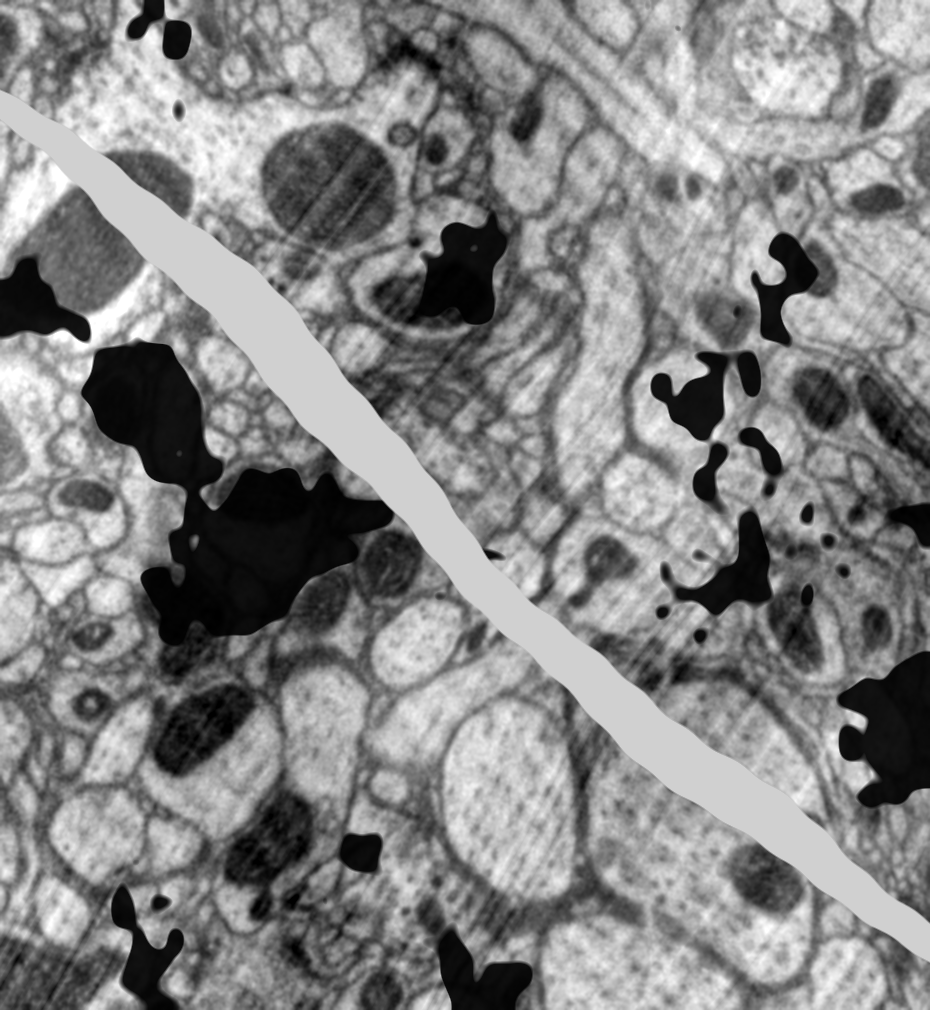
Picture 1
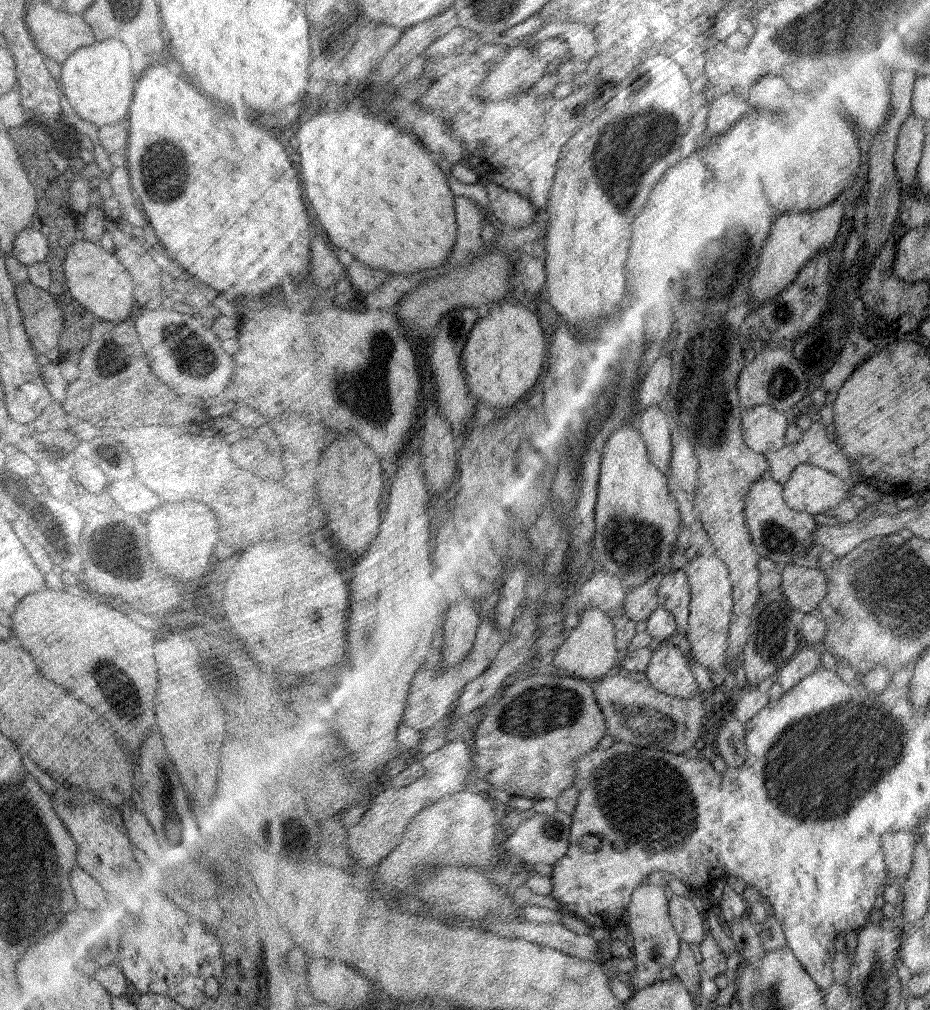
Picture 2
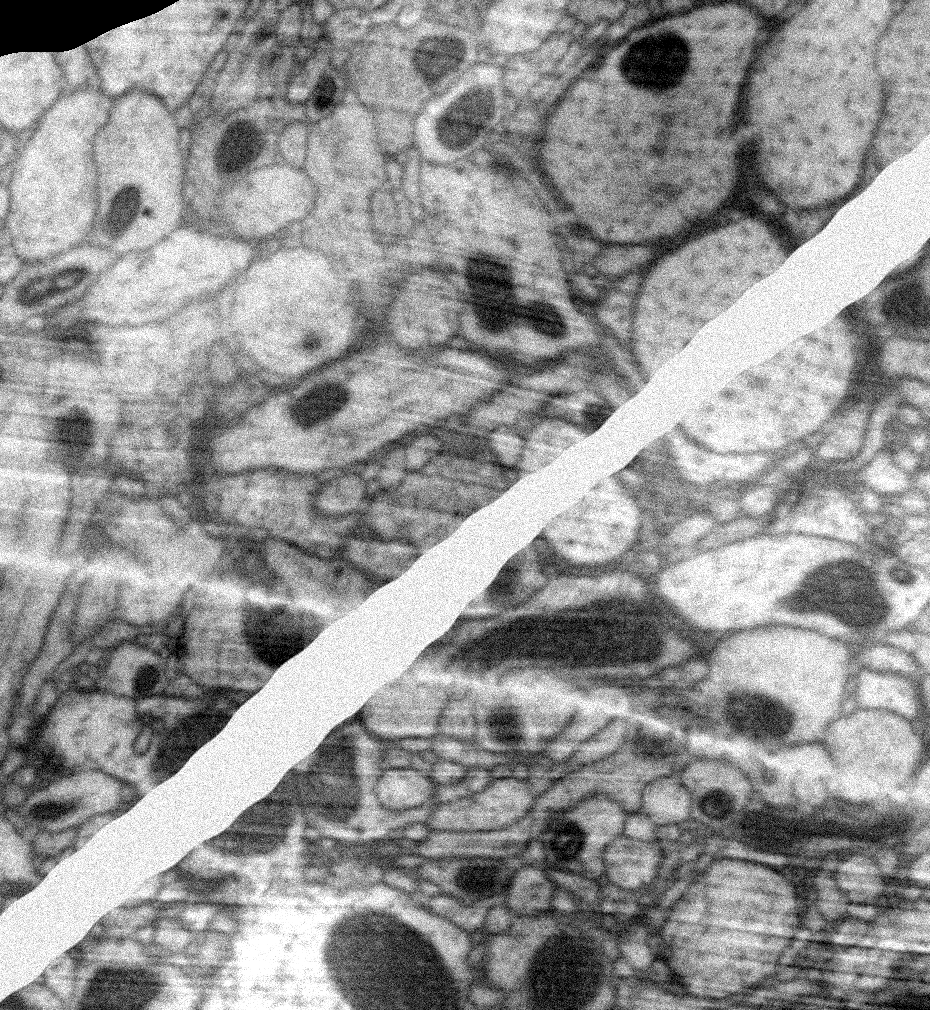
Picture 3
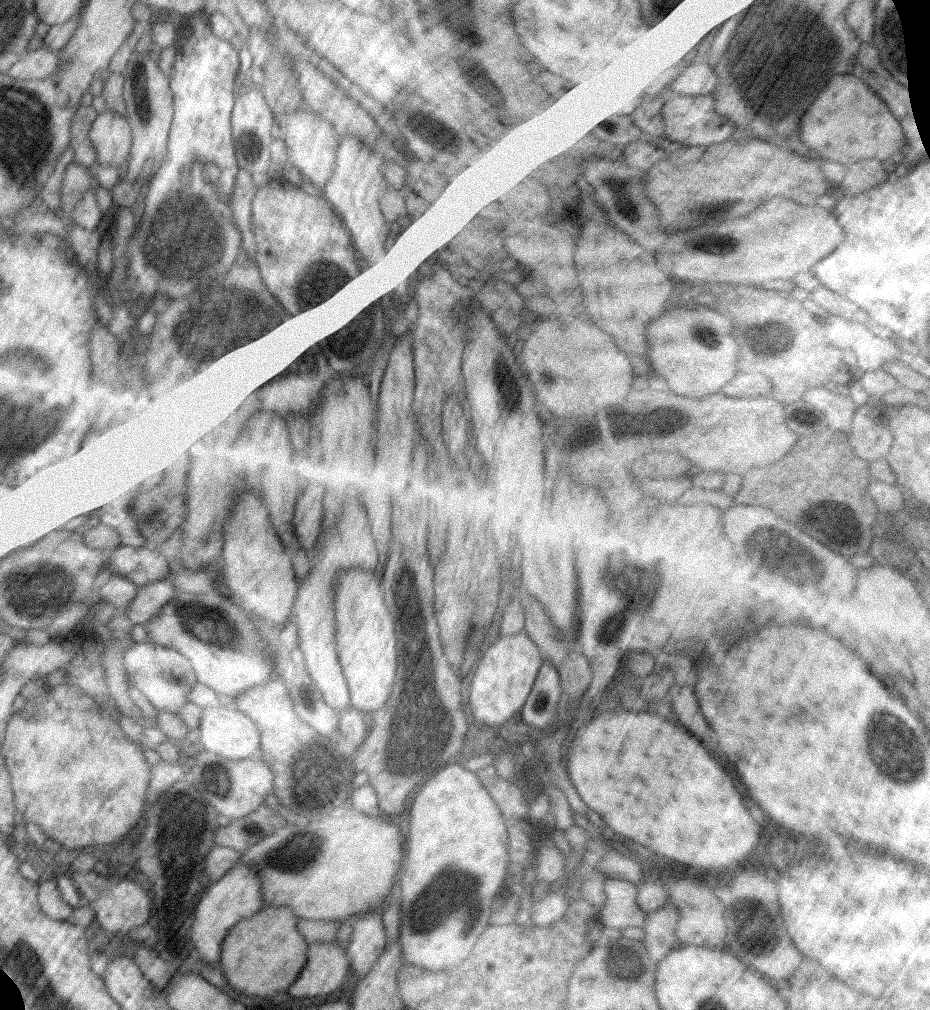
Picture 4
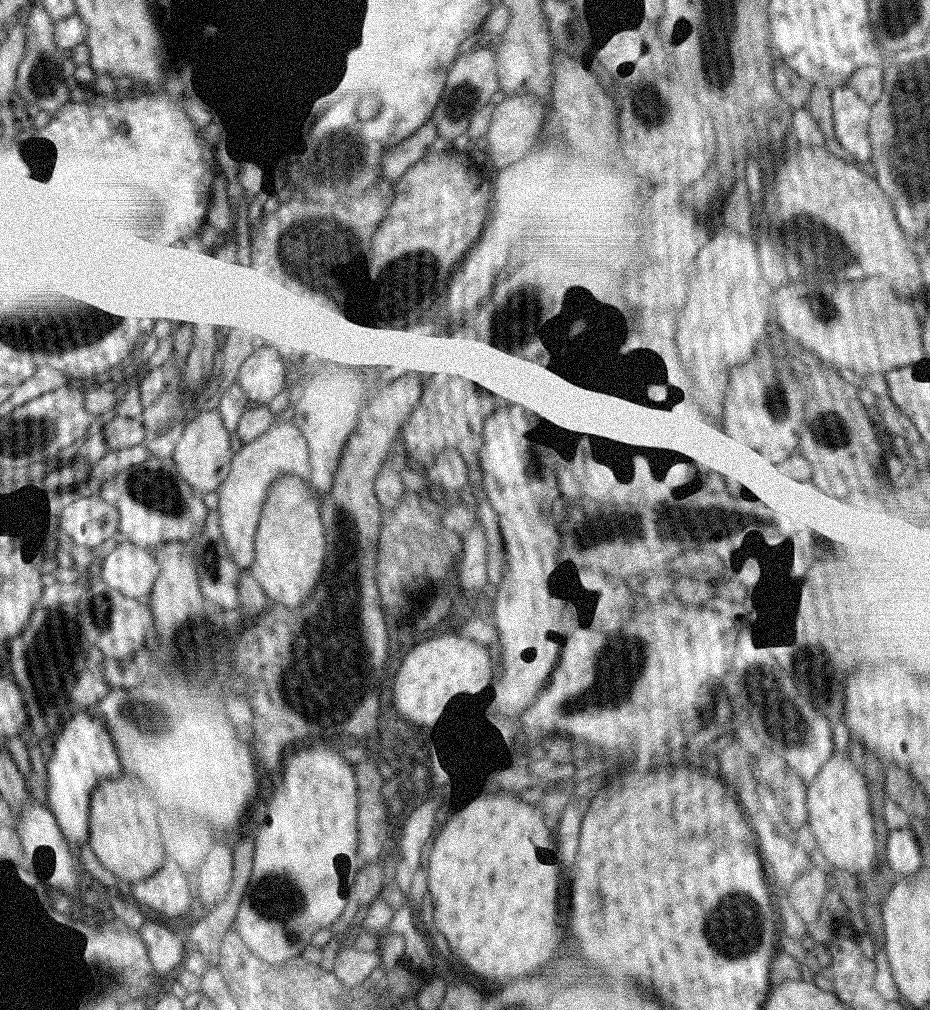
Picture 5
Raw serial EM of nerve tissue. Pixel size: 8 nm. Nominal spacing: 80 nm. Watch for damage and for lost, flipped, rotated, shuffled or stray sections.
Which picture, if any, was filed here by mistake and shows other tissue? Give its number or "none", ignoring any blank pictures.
none

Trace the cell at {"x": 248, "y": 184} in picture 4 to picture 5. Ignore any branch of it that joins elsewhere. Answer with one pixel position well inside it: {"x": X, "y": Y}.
{"x": 397, "y": 160}

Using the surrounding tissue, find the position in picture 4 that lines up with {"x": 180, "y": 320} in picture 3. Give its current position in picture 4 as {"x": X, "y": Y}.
{"x": 577, "y": 285}

